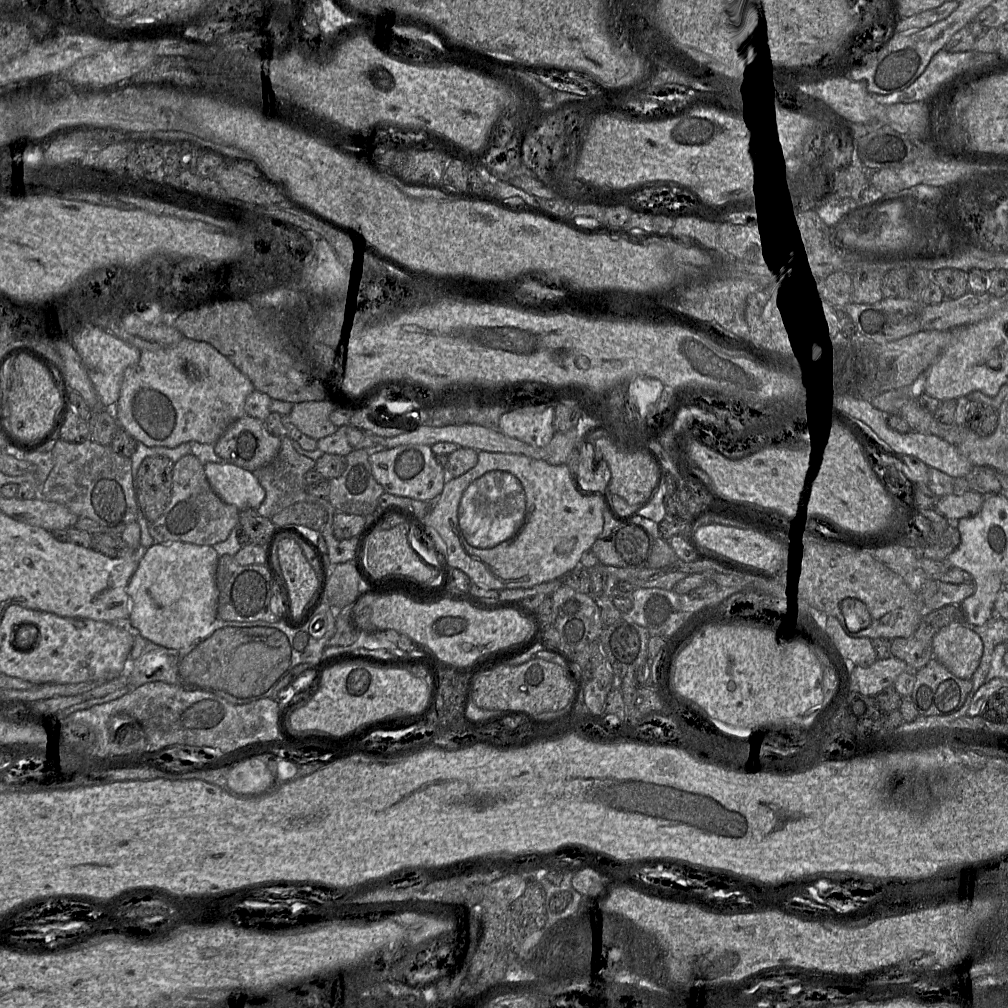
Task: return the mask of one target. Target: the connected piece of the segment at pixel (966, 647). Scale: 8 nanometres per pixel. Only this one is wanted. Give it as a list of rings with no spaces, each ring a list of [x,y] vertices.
[[[952,622],[933,637],[933,657],[955,676],[971,679],[983,653],[980,636],[968,623]]]

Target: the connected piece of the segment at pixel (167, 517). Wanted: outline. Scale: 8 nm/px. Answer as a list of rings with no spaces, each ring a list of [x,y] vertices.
[[[185,455],[173,465],[172,474],[172,495],[170,502],[164,513],[154,522],[150,522],[149,532],[154,539],[154,543],[164,542],[186,542],[196,545],[213,546],[225,541],[231,530],[239,522],[238,508],[232,504],[227,504],[212,490],[204,471],[204,465],[194,455]]]

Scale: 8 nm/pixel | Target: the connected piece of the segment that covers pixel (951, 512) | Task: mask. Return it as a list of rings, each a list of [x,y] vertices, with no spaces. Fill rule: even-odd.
[[[967,491],[962,495],[946,495],[939,498],[934,509],[950,522],[975,516],[985,498],[980,493]]]

